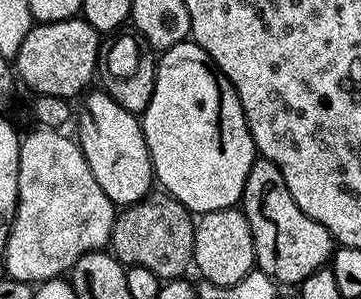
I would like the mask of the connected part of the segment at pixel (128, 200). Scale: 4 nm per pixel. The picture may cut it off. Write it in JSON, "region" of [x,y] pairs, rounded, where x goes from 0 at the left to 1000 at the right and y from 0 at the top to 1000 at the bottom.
{"region":[[[291,304],[271,308],[238,314],[244,324],[230,351],[233,378],[219,405],[222,452],[213,468],[258,572],[258,599],[269,599],[280,639],[302,652],[313,682],[321,692],[382,686],[421,642],[424,622],[418,508],[388,395],[346,371],[346,358],[335,358],[335,344],[324,344]]]}

